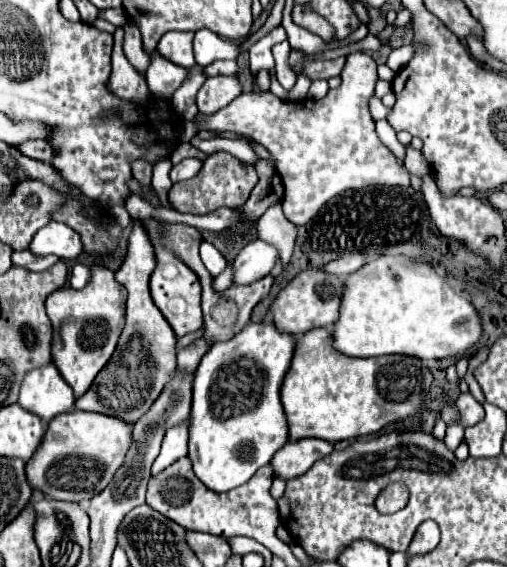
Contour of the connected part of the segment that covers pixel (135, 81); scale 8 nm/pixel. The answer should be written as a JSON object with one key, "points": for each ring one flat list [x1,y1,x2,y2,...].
{"points":[[119,27,115,31,115,45,113,45,113,71,107,81,107,87,118,97,131,101,137,105,144,106,151,100,151,93,146,80,131,67,123,53,123,29]]}

